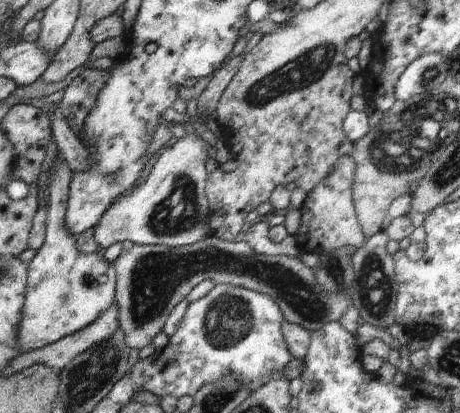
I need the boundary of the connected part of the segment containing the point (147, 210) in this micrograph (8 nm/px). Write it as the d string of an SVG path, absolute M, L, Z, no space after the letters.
M196 132L184 133L182 138L174 139L167 149L158 157L145 183L136 186L129 194L119 196L116 201L103 213L99 223L95 225L93 239L100 248L111 247L119 241L137 245L164 245L181 247L199 243L211 235L208 227L210 209L205 195L208 174L205 171L207 161L207 142Z

